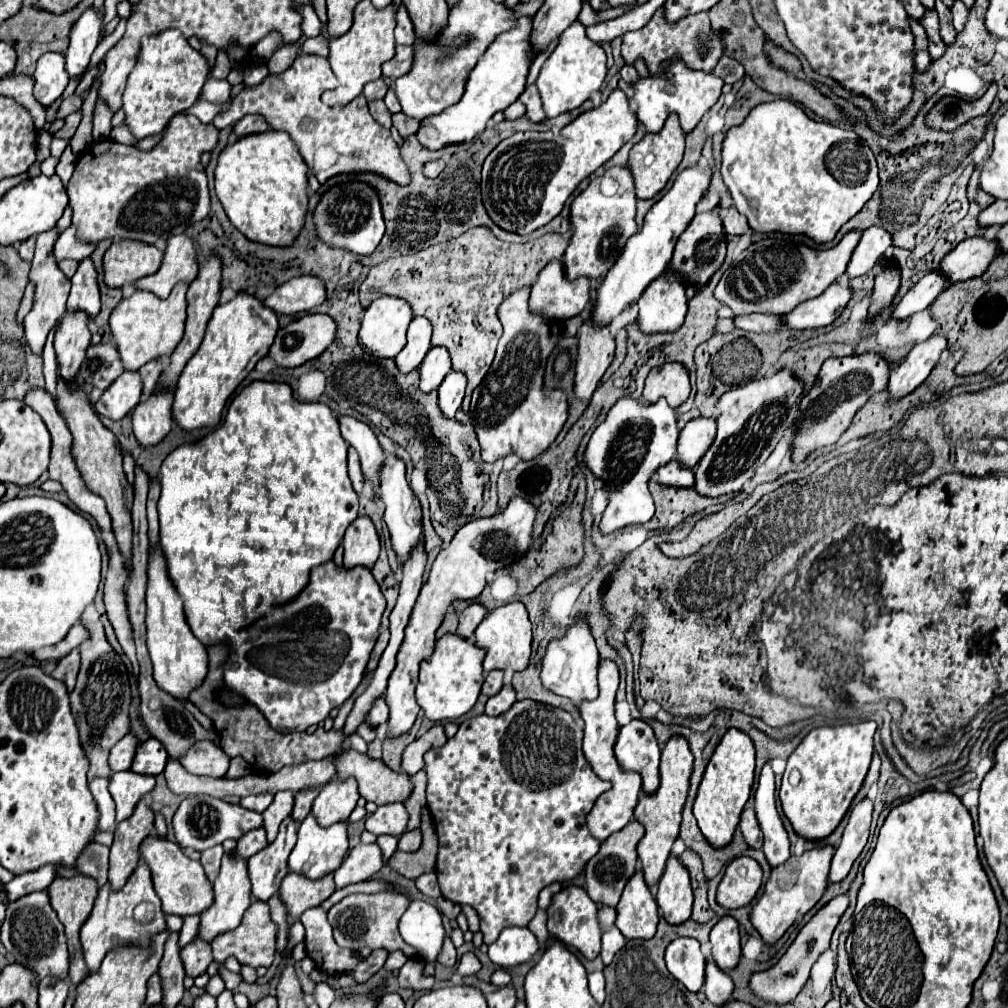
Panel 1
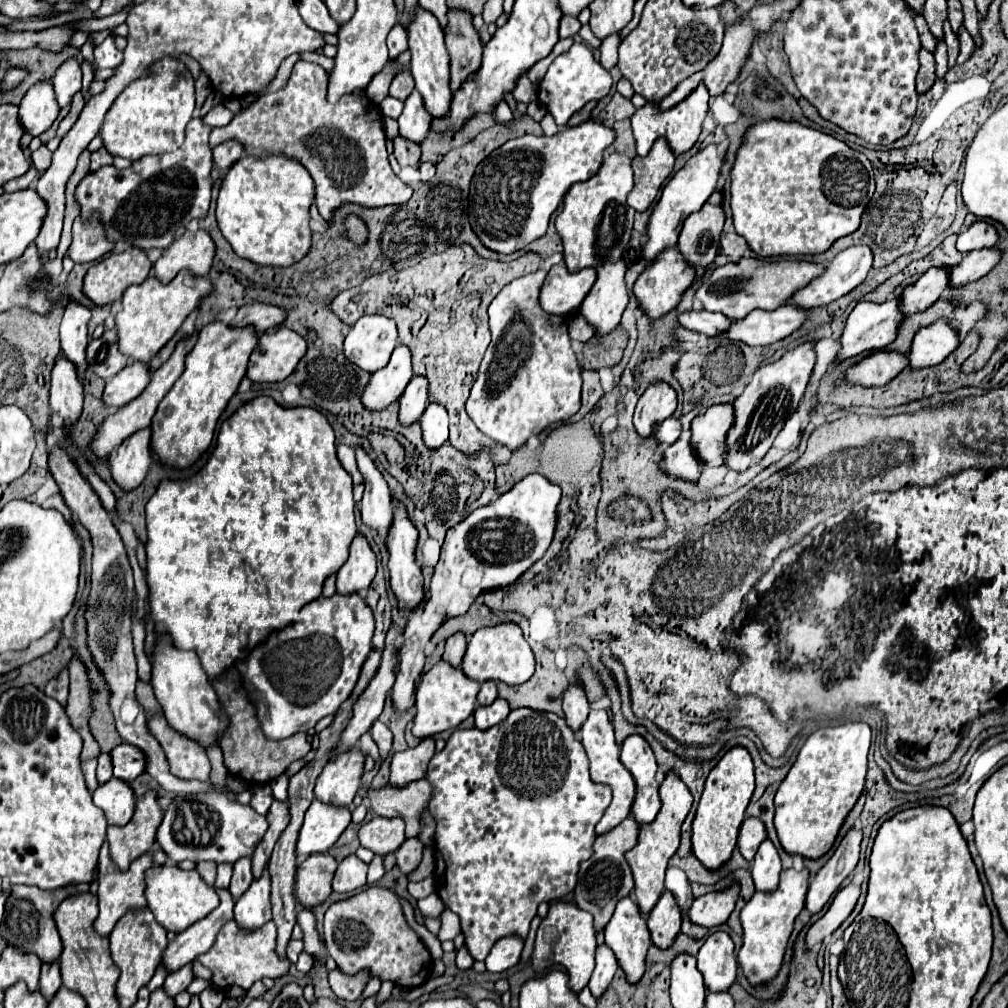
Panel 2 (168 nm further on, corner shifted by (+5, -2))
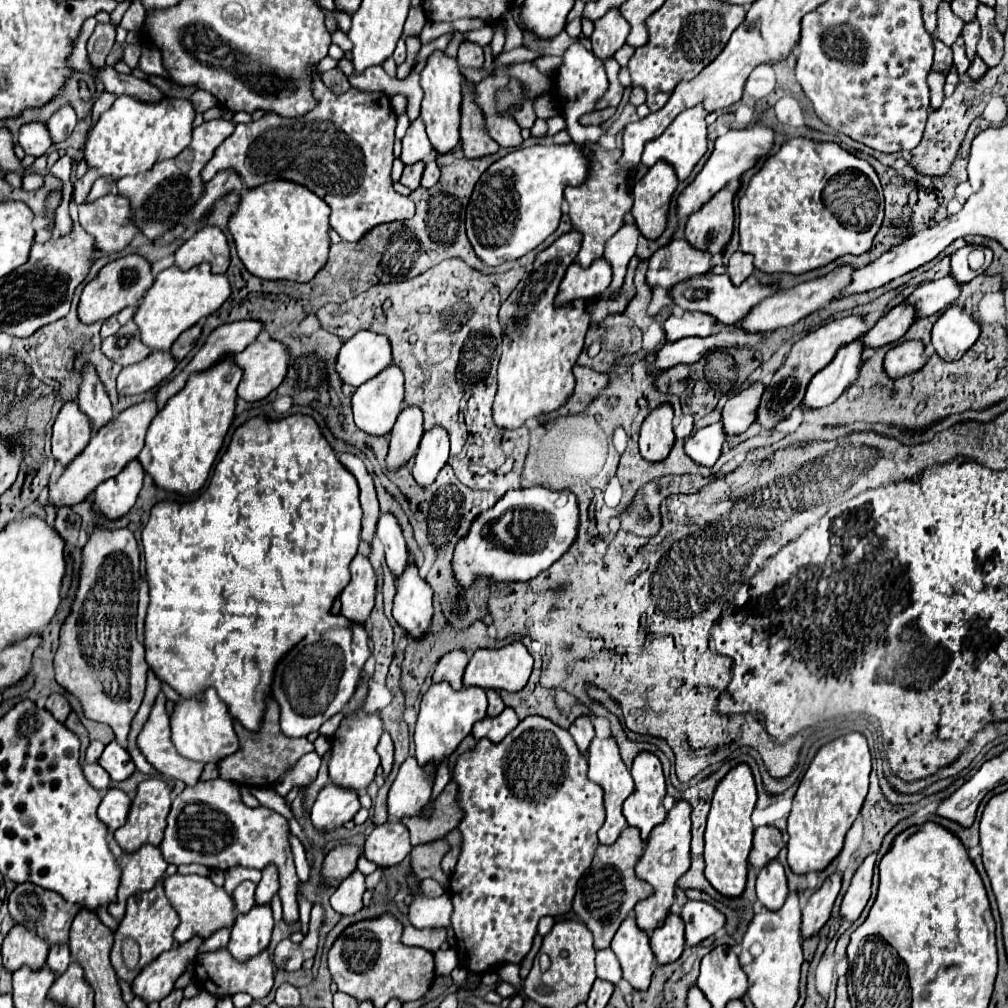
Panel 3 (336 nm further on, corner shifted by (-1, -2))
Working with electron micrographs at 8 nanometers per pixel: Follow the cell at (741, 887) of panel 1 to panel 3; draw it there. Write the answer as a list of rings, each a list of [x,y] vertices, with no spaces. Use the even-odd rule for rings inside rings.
[[[687,901],[681,907],[679,917],[685,923],[685,941],[691,947],[699,945],[725,925],[725,917],[713,905],[703,901]]]

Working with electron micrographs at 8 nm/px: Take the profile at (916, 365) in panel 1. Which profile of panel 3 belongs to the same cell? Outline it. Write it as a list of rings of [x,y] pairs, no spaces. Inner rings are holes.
[[[951,305],[933,325],[931,343],[937,355],[945,361],[957,361],[977,341],[981,333],[979,323],[965,307]]]

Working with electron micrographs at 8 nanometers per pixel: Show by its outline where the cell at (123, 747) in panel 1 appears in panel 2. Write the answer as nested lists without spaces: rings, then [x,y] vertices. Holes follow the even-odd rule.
[[[101,753],[99,755],[99,765],[97,765],[97,779],[99,783],[109,781],[113,775],[113,767],[111,767],[111,755],[109,753]]]

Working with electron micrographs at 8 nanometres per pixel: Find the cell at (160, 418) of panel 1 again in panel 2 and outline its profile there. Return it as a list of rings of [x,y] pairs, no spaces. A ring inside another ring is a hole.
[[[139,429],[131,437],[127,437],[111,455],[111,475],[123,487],[137,487],[153,461],[151,449],[151,429]]]

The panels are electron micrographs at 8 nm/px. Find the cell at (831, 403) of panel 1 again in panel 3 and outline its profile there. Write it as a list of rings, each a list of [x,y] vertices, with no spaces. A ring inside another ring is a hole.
[[[905,341],[889,349],[885,357],[885,373],[895,379],[921,369],[925,363],[925,345],[921,341]]]

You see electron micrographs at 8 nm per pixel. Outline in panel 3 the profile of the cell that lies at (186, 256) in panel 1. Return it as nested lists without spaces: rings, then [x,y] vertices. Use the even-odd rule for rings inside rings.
[[[207,225],[199,229],[175,253],[175,265],[183,271],[201,265],[203,261],[211,263],[213,273],[225,273],[229,267],[229,243],[225,233],[217,225]]]

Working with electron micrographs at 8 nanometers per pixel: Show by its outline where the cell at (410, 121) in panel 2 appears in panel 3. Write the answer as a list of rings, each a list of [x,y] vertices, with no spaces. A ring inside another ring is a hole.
[[[421,119],[413,121],[407,129],[407,135],[403,139],[403,153],[401,153],[401,161],[403,165],[411,165],[417,161],[423,161],[431,155],[431,147],[429,147],[429,139],[425,135],[425,125],[421,123]]]

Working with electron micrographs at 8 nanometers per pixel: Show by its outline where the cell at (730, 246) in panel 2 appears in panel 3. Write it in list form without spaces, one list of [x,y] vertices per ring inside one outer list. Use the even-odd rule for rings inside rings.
[[[741,251],[733,253],[729,265],[727,265],[727,275],[731,277],[731,283],[737,287],[741,285],[747,277],[753,275],[753,257],[751,255],[745,255]]]

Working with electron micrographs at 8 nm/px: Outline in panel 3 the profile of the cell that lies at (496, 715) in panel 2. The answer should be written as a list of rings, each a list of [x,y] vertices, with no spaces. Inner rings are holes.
[[[509,707],[497,715],[497,717],[485,717],[483,723],[473,725],[473,737],[479,739],[489,739],[493,743],[501,743],[515,727],[519,725],[519,719],[515,711],[509,711]]]

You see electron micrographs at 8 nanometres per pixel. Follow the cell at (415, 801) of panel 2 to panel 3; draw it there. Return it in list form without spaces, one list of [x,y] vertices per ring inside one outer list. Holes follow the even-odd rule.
[[[449,781],[447,787],[437,797],[437,801],[429,807],[425,817],[417,815],[415,819],[403,819],[405,827],[411,833],[413,847],[443,839],[449,831],[453,831],[459,825],[459,821],[463,819],[465,813],[459,807],[457,793],[459,793],[457,783]]]

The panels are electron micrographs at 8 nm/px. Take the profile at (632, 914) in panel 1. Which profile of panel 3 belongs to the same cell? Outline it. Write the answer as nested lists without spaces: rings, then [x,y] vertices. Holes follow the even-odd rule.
[[[627,917],[611,943],[613,953],[623,969],[623,979],[637,991],[649,989],[649,979],[653,973],[653,951],[649,945],[649,935],[641,931],[635,917]]]

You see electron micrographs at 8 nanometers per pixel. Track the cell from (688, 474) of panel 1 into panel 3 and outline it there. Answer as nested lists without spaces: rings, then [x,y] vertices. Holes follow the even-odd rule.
[[[719,421],[719,423],[713,423],[693,433],[685,441],[685,453],[697,463],[705,467],[713,467],[721,455],[725,441],[727,441],[727,433],[723,429],[723,423]]]

